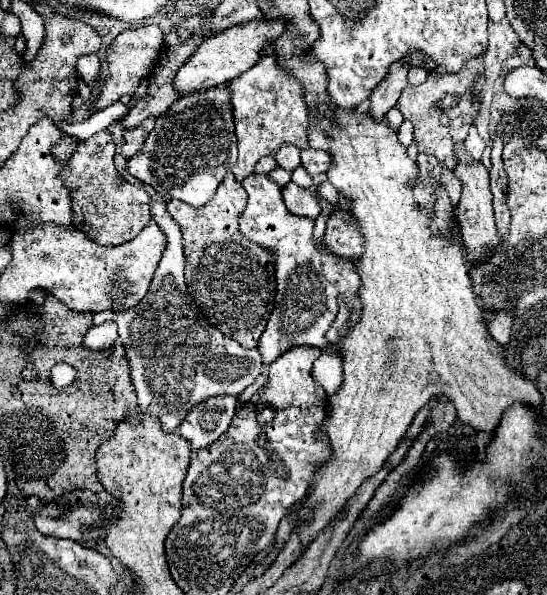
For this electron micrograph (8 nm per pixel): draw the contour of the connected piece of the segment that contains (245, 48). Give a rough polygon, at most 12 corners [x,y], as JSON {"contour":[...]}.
{"contour":[[251,19],[209,37],[177,71],[181,95],[249,71],[287,29]]}

